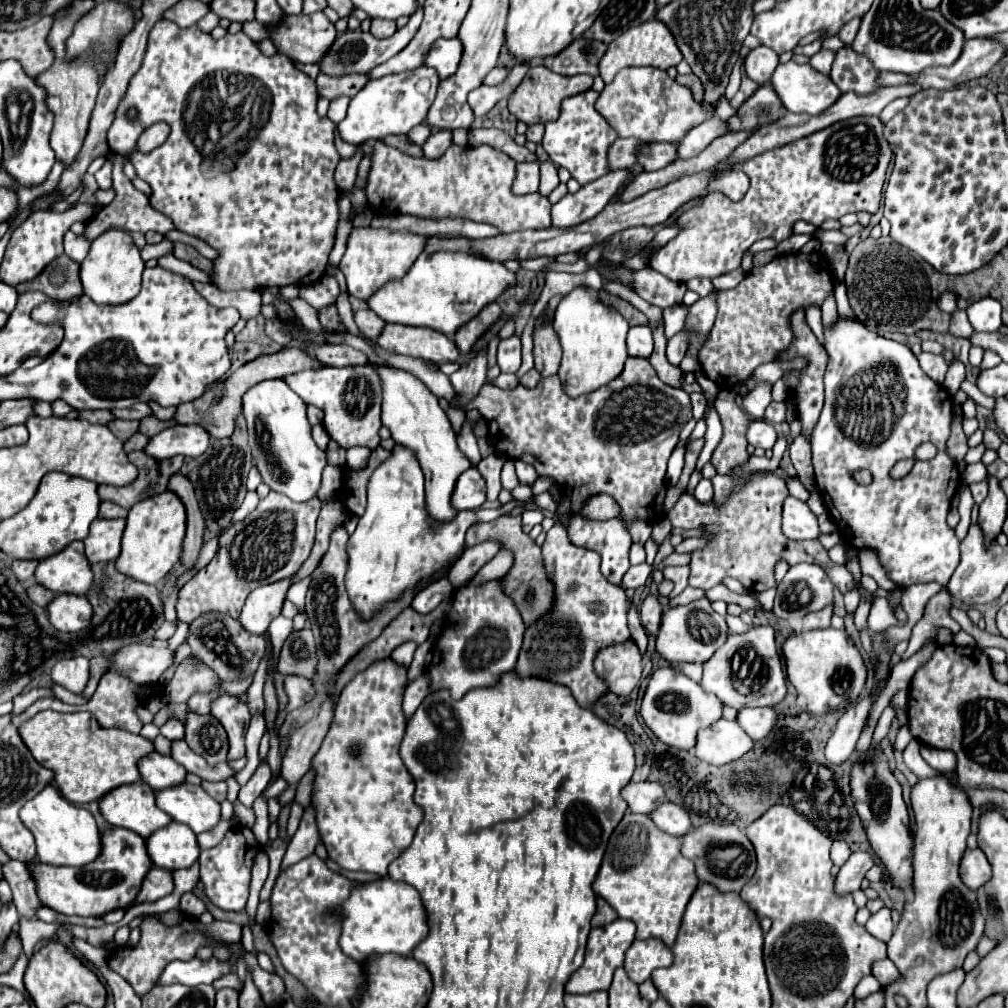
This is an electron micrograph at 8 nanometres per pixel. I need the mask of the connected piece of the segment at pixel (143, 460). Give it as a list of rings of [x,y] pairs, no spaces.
[[[131,452],[129,460],[139,468],[139,478],[133,484],[123,488],[99,486],[101,500],[111,500],[127,510],[135,502],[141,502],[143,498],[149,498],[167,490],[167,482],[171,474],[177,474],[183,466],[183,456],[159,460],[159,458],[151,458],[145,452]]]

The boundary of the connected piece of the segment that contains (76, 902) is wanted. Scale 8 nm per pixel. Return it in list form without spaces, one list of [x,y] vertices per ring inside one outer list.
[[[107,828],[101,832],[101,854],[87,866],[47,866],[37,860],[29,860],[31,874],[35,874],[35,886],[39,886],[39,900],[43,906],[65,916],[93,916],[99,918],[113,908],[125,908],[131,904],[147,876],[151,862],[145,850],[145,840],[123,828]]]

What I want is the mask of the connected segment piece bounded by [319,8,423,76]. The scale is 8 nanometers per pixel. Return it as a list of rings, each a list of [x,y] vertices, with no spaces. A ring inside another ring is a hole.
[[[419,8],[411,18],[409,22],[399,28],[391,38],[385,38],[385,40],[379,40],[375,36],[371,36],[369,32],[361,32],[361,30],[355,30],[355,32],[343,32],[341,36],[337,36],[335,44],[331,46],[331,50],[327,52],[327,56],[323,58],[323,62],[319,64],[319,68],[323,72],[327,72],[329,76],[345,76],[345,74],[351,74],[351,72],[363,72],[367,74],[369,70],[373,70],[375,66],[387,62],[391,56],[395,56],[397,52],[401,52],[409,42],[411,38],[415,36],[415,32],[419,30],[419,24],[423,20],[423,10]]]

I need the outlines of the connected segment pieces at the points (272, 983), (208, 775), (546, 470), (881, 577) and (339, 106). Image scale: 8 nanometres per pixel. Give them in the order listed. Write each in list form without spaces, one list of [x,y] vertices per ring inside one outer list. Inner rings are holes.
[[[245,954],[245,962],[247,962],[247,968],[253,972],[253,980],[255,980],[255,986],[257,986],[259,992],[261,992],[263,1002],[265,1002],[265,1004],[279,1002],[279,1000],[281,1000],[281,994],[285,992],[285,984],[283,984],[283,980],[281,980],[281,976],[269,974],[269,972],[261,970],[259,964],[257,964],[255,954]]]
[[[185,740],[173,742],[173,760],[177,760],[187,772],[197,774],[201,780],[227,780],[229,776],[235,776],[235,770],[227,764],[227,762],[219,762],[219,766],[211,766],[207,764],[207,760],[203,756],[197,756]]]
[[[375,346],[375,350],[395,368],[415,374],[437,398],[445,398],[451,406],[457,406],[463,412],[477,410],[489,422],[497,452],[533,464],[539,476],[551,476],[555,484],[565,490],[557,510],[575,512],[567,530],[571,542],[595,550],[603,560],[603,576],[611,584],[623,586],[621,580],[631,566],[631,536],[623,520],[643,518],[655,522],[663,516],[667,460],[679,442],[681,428],[691,420],[691,400],[685,390],[661,382],[649,360],[627,358],[623,372],[615,380],[579,398],[569,398],[563,392],[559,376],[551,376],[541,378],[535,388],[519,384],[513,390],[501,390],[485,384],[471,402],[455,404],[457,394],[441,370],[431,370],[419,358],[389,354],[379,346]],[[599,492],[607,492],[617,500],[623,518],[607,522],[581,518],[583,500],[589,494]]]
[[[859,550],[859,564],[862,575],[871,576],[881,588],[891,591],[897,588],[887,577],[886,571],[875,550]]]
[[[339,96],[339,98],[335,98],[335,100],[331,100],[331,104],[329,104],[329,112],[327,112],[327,118],[331,120],[331,122],[341,122],[343,118],[345,118],[345,114],[347,114],[347,106],[349,106],[349,102],[351,102],[351,98],[349,96]]]

